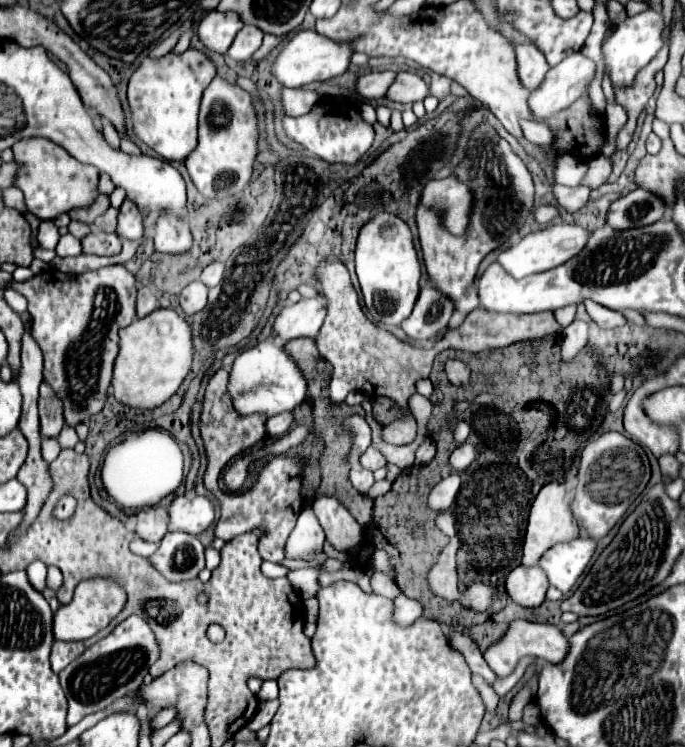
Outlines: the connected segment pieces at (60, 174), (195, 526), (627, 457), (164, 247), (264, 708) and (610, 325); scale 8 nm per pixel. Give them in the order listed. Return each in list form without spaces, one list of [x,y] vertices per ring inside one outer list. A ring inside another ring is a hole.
[[[23,139],[17,141],[13,147],[13,159],[17,163],[17,175],[15,185],[23,191],[27,211],[45,219],[55,219],[61,213],[69,213],[77,207],[89,207],[97,195],[97,183],[99,183],[99,171],[91,165],[79,163],[75,157],[71,157],[61,145],[55,145],[47,139]]]
[[[175,497],[169,505],[169,531],[185,531],[191,535],[203,533],[215,521],[213,503],[207,497],[187,499]]]
[[[607,431],[589,441],[587,447],[581,451],[577,473],[579,481],[571,503],[573,517],[581,531],[593,539],[605,537],[613,529],[613,525],[627,513],[629,505],[643,493],[649,477],[651,469],[645,451],[641,449],[641,445],[633,443],[625,435]]]
[[[163,213],[154,226],[154,249],[159,253],[183,253],[191,247],[193,237],[187,219],[175,219],[171,213]]]
[[[273,699],[273,701],[263,701],[263,703],[259,705],[255,717],[253,717],[245,727],[251,729],[251,731],[259,731],[261,727],[269,725],[271,719],[273,719],[273,715],[275,715],[275,711],[277,711],[277,707],[279,707],[279,701],[277,701],[277,699]]]
[[[585,301],[585,307],[587,307],[589,317],[591,317],[601,329],[615,329],[615,327],[621,327],[621,325],[627,323],[627,319],[625,319],[619,311],[611,311],[611,309],[607,309],[607,307],[601,307],[599,303]]]

